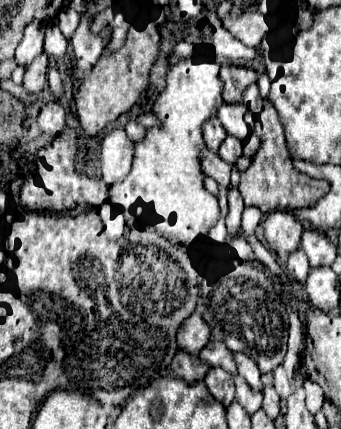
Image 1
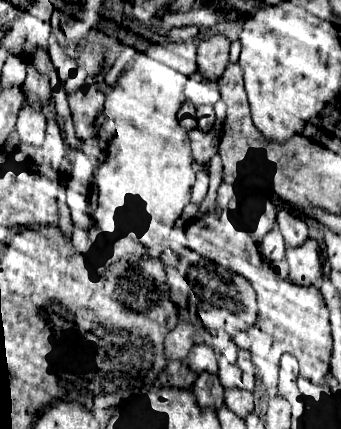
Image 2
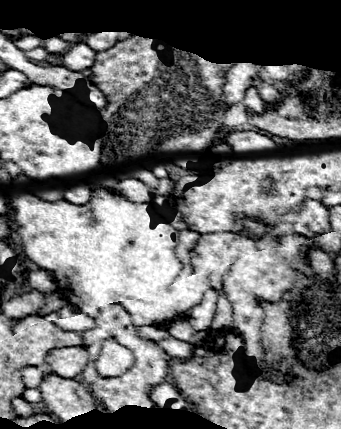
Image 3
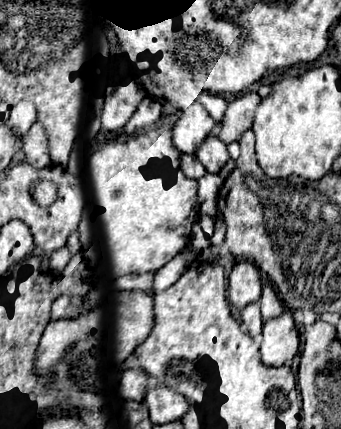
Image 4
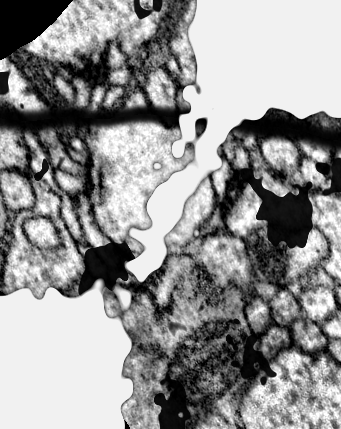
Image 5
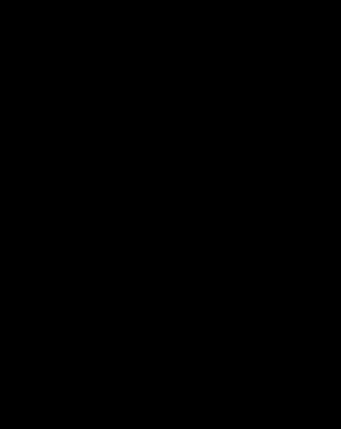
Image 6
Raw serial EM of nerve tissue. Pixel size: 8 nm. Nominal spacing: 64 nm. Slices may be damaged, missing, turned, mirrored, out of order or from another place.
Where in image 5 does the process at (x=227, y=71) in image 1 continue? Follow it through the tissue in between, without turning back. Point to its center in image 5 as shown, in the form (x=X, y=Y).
(x=161, y=88)

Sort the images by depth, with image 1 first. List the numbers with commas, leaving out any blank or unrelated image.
1, 2, 5, 3, 4

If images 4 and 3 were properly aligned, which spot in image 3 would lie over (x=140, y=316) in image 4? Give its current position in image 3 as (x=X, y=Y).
(x=221, y=241)

